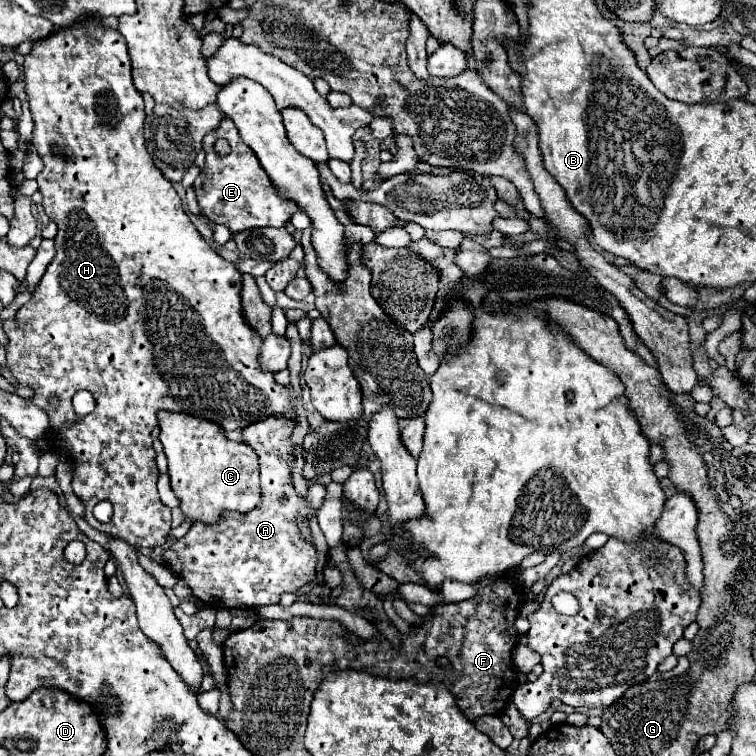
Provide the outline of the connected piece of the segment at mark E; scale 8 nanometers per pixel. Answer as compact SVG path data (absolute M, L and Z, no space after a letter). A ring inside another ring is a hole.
M223 119L223 123L205 135L203 149L207 153L205 167L201 175L195 179L193 189L203 213L219 225L229 227L231 231L243 231L253 227L285 227L291 221L291 215L299 211L297 203L279 195L277 187L267 179L257 155L241 141L237 127L231 119ZM223 137L231 145L231 153L225 159L219 159L213 151L213 143Z

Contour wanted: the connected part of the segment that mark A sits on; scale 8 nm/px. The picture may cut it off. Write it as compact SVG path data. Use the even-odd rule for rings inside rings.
M269 417L263 421L257 421L241 431L243 441L253 447L253 451L259 457L261 467L261 503L247 513L227 513L223 515L223 521L217 525L205 525L205 523L193 523L185 537L181 537L175 545L167 547L163 551L163 563L179 577L183 579L193 595L203 601L207 607L213 609L251 609L261 605L279 603L281 593L293 593L297 587L307 585L315 579L317 573L317 547L301 537L301 529L297 525L297 517L303 517L309 521L311 513L317 513L327 497L327 487L323 483L311 483L305 497L299 497L293 487L293 467L297 463L295 457L295 445L291 443L293 429L297 427L295 419L289 417Z

